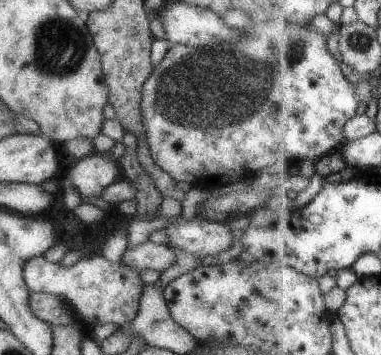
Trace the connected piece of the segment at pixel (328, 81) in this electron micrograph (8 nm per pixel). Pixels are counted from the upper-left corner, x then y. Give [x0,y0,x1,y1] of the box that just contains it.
[141,21,361,189]

